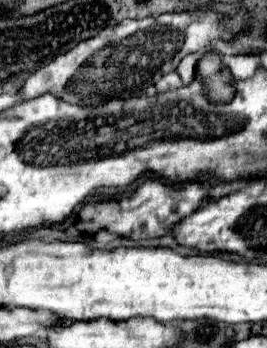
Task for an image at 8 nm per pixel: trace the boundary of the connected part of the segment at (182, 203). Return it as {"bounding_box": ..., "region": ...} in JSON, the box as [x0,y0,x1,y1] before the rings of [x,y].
{"bounding_box":[76,178,208,240],"region":[[[148,178],[132,196],[124,196],[120,200],[92,200],[86,204],[80,214],[76,228],[82,232],[98,232],[106,228],[124,238],[142,240],[142,238],[158,238],[168,232],[172,224],[190,216],[204,198],[208,196],[208,186],[200,182],[188,182],[182,188],[174,188],[164,184],[160,178]]]}

